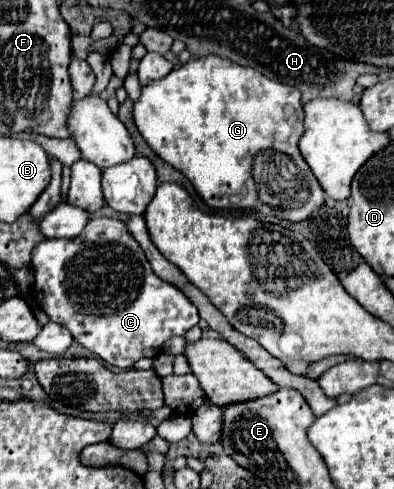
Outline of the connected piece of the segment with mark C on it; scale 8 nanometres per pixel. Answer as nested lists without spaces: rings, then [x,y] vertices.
[[[90,219],[74,239],[46,239],[38,243],[32,251],[30,265],[34,269],[34,291],[40,295],[36,301],[48,319],[70,329],[80,345],[120,369],[130,369],[142,357],[156,357],[168,337],[184,335],[200,321],[198,309],[188,297],[152,273],[144,251],[140,251],[136,239],[128,235],[128,229],[118,219]]]

